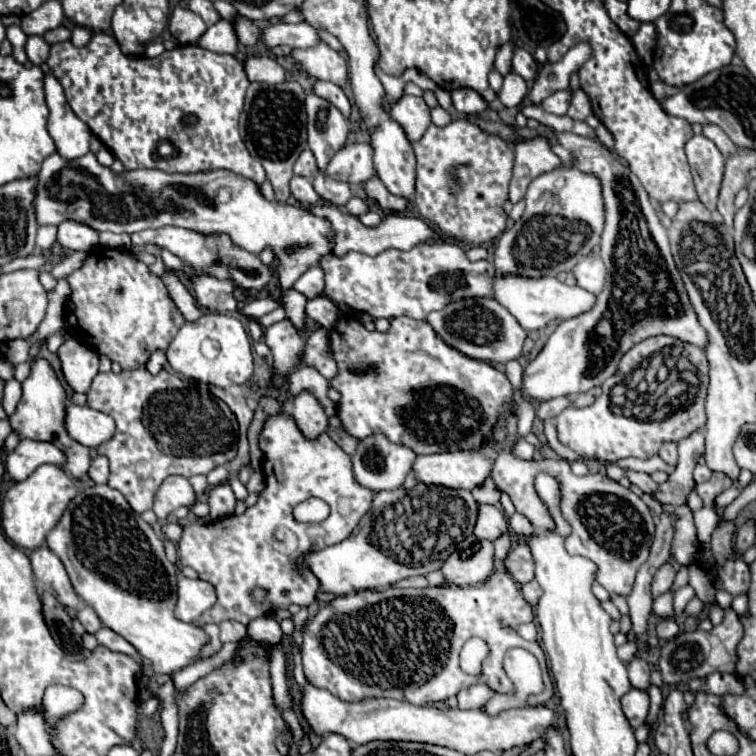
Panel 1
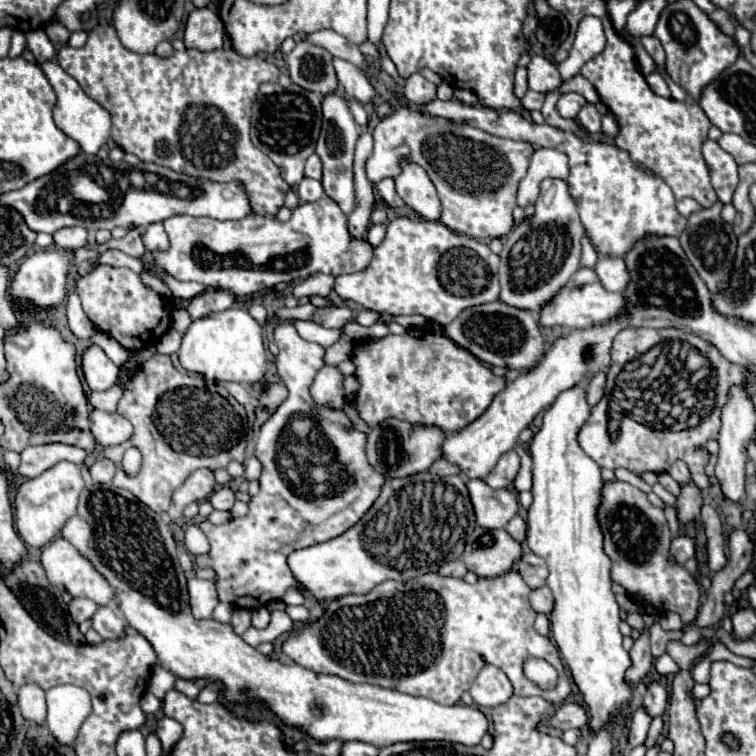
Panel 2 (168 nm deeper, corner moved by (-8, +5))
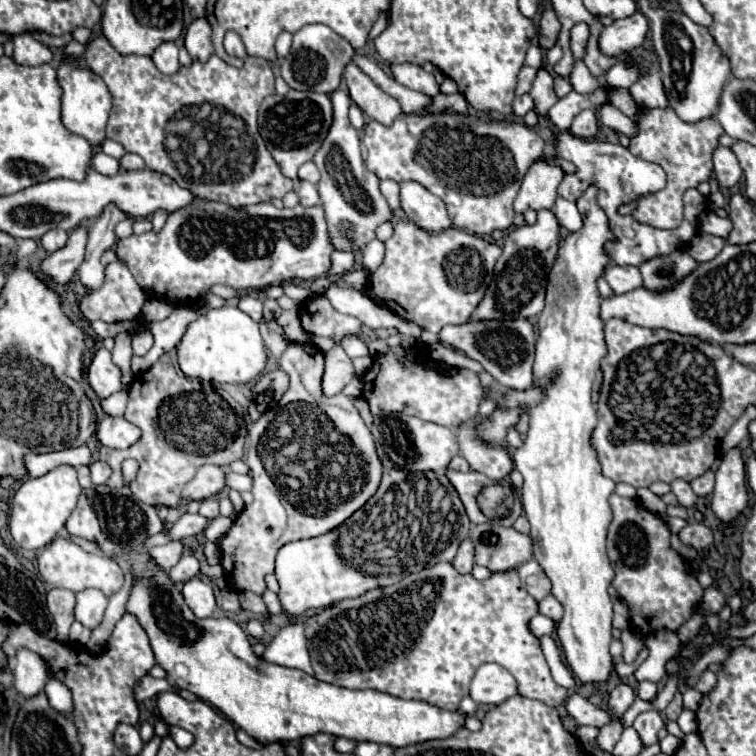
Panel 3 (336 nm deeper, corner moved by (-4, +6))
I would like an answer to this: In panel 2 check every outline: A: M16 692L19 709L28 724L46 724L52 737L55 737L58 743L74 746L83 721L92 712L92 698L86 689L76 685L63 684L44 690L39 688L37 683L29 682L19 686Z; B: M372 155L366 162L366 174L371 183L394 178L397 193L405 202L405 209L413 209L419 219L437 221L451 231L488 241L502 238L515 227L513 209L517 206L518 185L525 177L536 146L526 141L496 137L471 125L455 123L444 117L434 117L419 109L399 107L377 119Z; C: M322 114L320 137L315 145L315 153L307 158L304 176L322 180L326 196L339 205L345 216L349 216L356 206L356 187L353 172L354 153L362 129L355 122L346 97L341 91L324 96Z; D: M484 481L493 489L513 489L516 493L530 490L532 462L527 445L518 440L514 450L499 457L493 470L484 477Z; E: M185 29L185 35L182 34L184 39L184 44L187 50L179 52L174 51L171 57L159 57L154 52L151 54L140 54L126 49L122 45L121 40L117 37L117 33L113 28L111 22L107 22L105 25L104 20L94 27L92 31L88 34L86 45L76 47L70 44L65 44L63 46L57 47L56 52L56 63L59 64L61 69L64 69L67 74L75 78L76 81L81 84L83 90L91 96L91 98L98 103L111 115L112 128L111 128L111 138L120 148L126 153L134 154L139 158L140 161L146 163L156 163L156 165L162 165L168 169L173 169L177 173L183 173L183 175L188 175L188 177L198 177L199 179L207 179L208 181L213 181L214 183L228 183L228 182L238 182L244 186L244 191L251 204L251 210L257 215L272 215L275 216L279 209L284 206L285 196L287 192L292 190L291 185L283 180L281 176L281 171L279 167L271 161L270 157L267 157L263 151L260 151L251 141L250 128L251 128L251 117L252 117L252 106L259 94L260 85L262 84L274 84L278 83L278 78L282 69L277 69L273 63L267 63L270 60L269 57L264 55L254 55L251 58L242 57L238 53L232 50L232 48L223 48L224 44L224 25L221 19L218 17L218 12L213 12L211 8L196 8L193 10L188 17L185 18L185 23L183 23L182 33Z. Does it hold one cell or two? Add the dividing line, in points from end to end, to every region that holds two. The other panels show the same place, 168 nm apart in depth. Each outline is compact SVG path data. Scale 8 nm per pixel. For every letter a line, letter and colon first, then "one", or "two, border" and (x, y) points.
A: two, border (46, 690), (46, 707), (45, 723)
B: two, border (394, 178), (404, 160), (418, 164), (436, 190), (441, 208), (440, 219)
C: two, border (316, 153), (321, 162), (322, 179)
D: two, border (514, 450), (519, 458), (519, 468), (511, 483), (513, 488)
E: two, border (222, 48), (206, 52), (197, 48), (187, 49)

